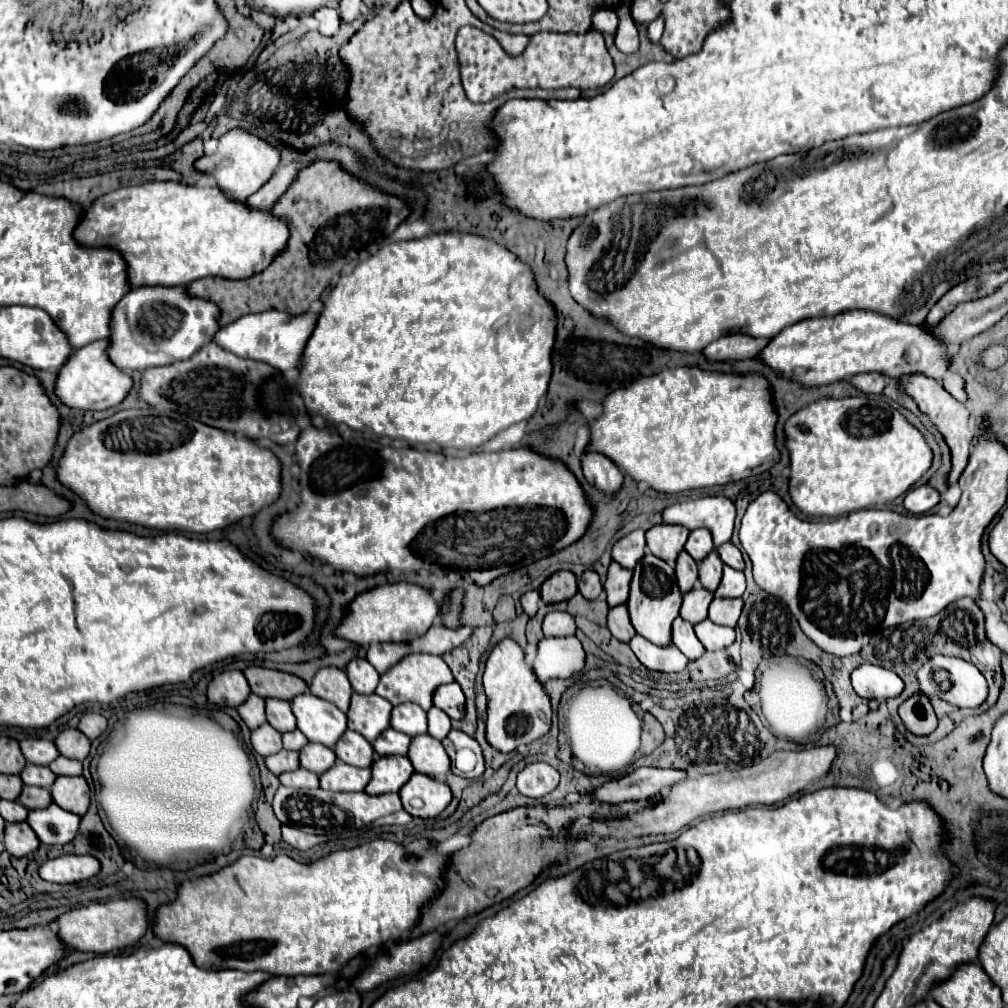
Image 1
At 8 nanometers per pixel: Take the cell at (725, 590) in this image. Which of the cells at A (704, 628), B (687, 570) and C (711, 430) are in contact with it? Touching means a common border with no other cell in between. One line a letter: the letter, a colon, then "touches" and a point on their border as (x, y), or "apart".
A: apart
B: apart
C: apart

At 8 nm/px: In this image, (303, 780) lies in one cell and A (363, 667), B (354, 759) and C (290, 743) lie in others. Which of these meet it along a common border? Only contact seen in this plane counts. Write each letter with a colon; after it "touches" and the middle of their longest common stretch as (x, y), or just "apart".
A: apart
B: apart
C: apart

